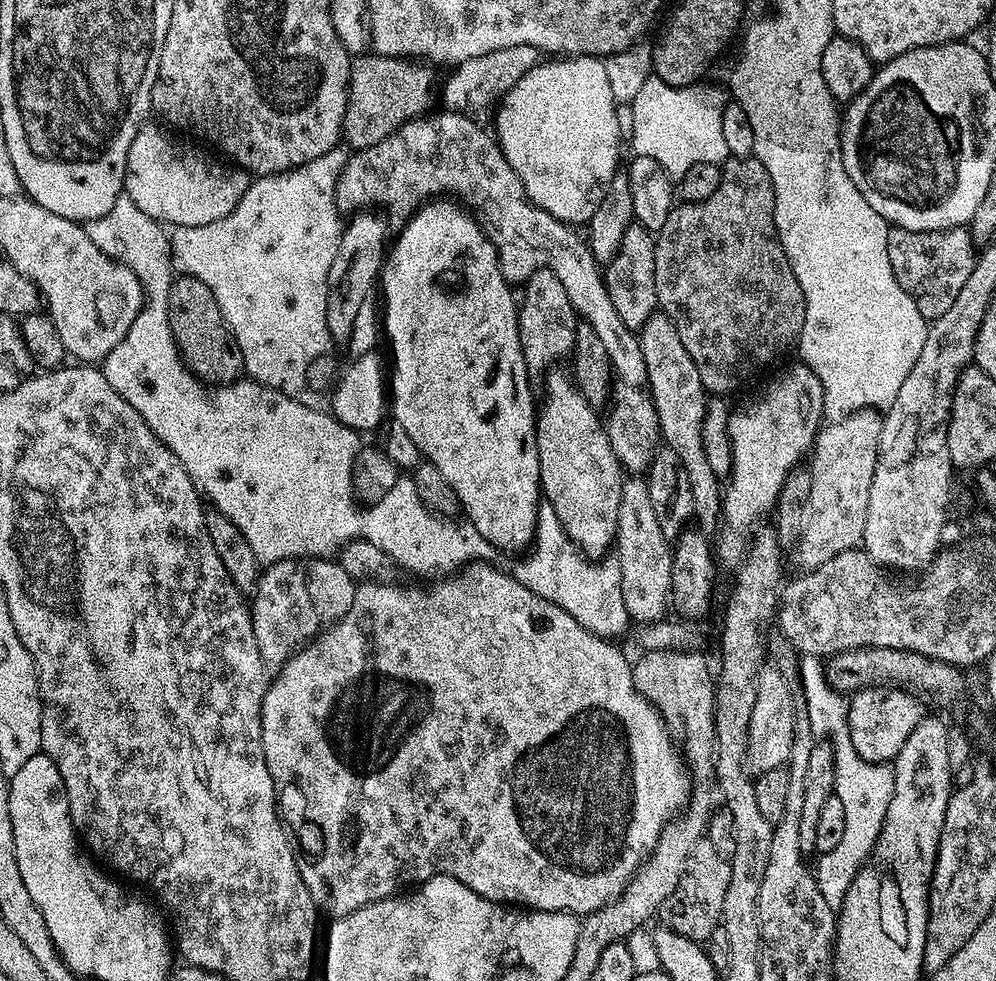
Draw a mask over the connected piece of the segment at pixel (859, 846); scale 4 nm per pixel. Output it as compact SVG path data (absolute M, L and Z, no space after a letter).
M801 655L798 660L800 669L800 688L804 692L803 707L819 728L819 731L825 732L827 743L832 745L832 753L834 754L834 786L836 787L835 795L842 802L842 807L846 809L846 831L842 838L842 843L838 846L838 850L833 852L825 852L819 857L820 861L814 864L814 875L816 885L822 894L822 898L826 898L826 903L830 907L839 909L842 902L846 898L846 892L850 890L850 884L854 882L854 878L860 873L860 868L868 861L872 854L872 848L880 841L880 831L886 822L886 810L890 810L890 798L894 794L894 774L895 767L891 763L875 764L874 762L866 762L866 758L862 758L858 754L858 750L854 750L854 742L850 738L850 730L848 728L848 700L845 693L837 692L832 685L829 684L826 675L826 664L819 656Z

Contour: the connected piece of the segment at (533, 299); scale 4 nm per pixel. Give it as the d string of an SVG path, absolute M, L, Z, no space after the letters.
M548 268L538 270L526 282L528 297L522 300L520 313L520 341L524 357L528 363L529 373L547 373L559 356L573 355L576 347L576 326L578 317L570 302L570 294L566 294L566 286L558 282L558 274Z

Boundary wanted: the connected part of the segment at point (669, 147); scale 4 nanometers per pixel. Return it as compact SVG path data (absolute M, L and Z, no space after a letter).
M651 75L642 90L633 98L630 103L632 109L632 152L637 156L654 158L662 170L673 178L679 178L690 170L690 166L699 164L723 165L729 159L726 137L722 134L722 114L726 103L726 92L720 88L715 88L709 82L691 84L685 88L670 86L662 82L656 75Z

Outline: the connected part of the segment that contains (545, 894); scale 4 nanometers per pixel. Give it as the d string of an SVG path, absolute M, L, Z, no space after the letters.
M492 562L469 564L447 578L437 579L440 581L430 585L429 588L399 588L399 583L396 582L361 583L356 589L354 606L350 606L348 613L335 624L325 628L316 639L309 640L303 648L297 650L284 663L284 667L273 675L276 676L273 680L271 677L270 683L264 689L260 707L260 737L264 761L274 782L276 807L294 845L292 853L296 859L298 874L302 874L302 882L306 882L306 890L310 890L310 898L316 903L317 909L323 915L325 912L328 918L354 914L356 910L362 910L374 902L397 895L403 889L400 887L403 886L404 880L412 884L411 886L419 886L432 876L439 875L458 878L463 884L470 886L470 890L474 890L482 898L495 900L497 904L523 906L525 909L538 912L570 912L577 918L583 918L589 916L591 912L597 912L612 900L617 900L628 889L633 876L640 871L644 861L655 850L664 827L688 807L694 781L686 771L686 764L678 751L677 741L664 725L664 717L636 688L630 660L612 645L615 643L611 639L596 636L590 630L586 630L581 624L574 622L574 618L570 618L566 610L562 610L554 602L546 602L546 598L538 598L538 594L534 594L534 590L526 590L526 586L522 586L522 582L518 582L515 575L508 573L507 576L502 569L495 568L494 565Z

